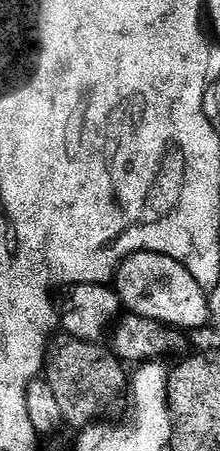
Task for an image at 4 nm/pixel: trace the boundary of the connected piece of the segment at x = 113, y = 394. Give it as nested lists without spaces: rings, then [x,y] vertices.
[[[68,337],[58,345],[49,352],[42,377],[54,390],[64,425],[79,431],[109,414],[107,412],[119,401],[122,388],[127,388],[128,373],[124,371],[125,364],[105,344]]]

